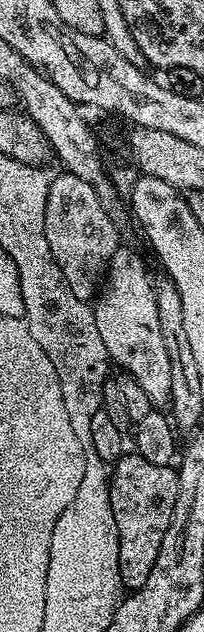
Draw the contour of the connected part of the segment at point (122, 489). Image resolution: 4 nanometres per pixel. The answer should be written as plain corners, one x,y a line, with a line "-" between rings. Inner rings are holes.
125,453
113,465
109,475
109,501
113,505
113,521
117,521
119,576
128,592
146,585
153,565
157,565
161,541
165,541
165,529
173,521
173,505
177,505
178,480
175,467
153,465
153,461
145,461
137,453

